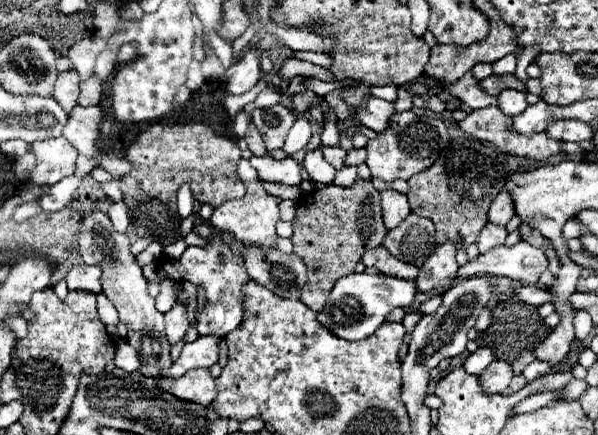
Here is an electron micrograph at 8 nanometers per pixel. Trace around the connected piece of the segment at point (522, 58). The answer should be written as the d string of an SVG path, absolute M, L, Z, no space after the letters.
M537 46L527 47L526 49L522 49L519 51L517 55L517 67L515 72L515 75L518 79L520 79L523 82L526 82L529 79L525 71L528 65L539 53L540 50Z

